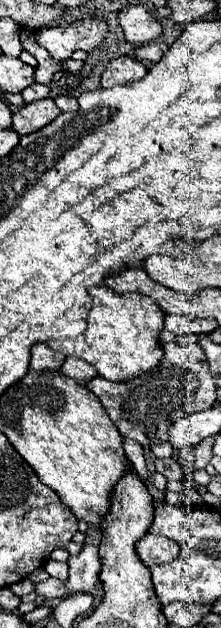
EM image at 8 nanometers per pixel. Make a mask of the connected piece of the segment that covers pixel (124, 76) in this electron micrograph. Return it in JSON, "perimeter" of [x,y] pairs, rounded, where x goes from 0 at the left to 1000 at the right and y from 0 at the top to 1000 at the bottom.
{"perimeter":[[[543,89],[525,96],[498,96],[498,102],[480,105],[452,137],[462,140],[507,140],[525,134],[579,134],[606,127],[633,127],[670,111],[652,108],[643,99],[597,96],[579,89]]]}

